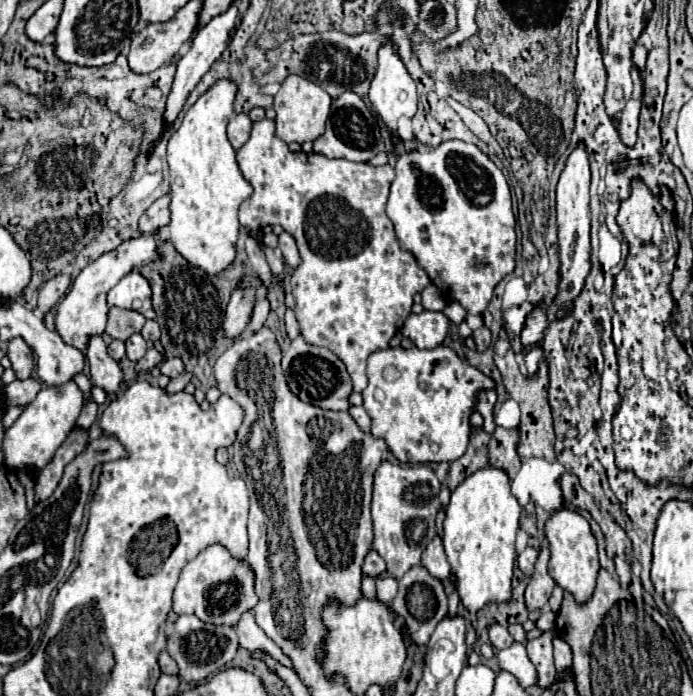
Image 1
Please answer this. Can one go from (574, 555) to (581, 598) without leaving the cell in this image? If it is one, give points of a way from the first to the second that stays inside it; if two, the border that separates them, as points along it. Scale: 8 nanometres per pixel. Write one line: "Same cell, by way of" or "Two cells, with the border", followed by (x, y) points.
Same cell, by way of (579, 575)

